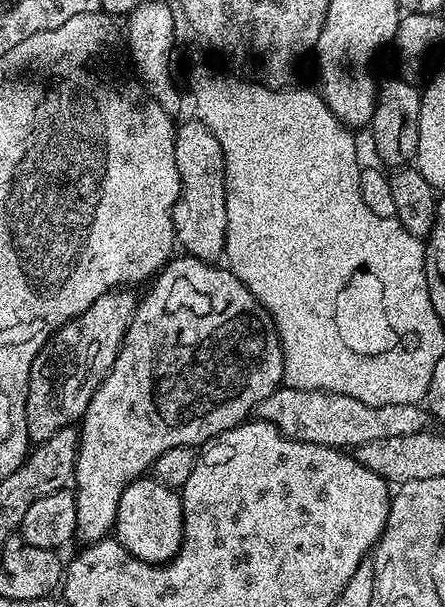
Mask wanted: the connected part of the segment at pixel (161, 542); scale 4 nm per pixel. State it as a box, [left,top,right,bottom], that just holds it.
[116,478,182,564]

